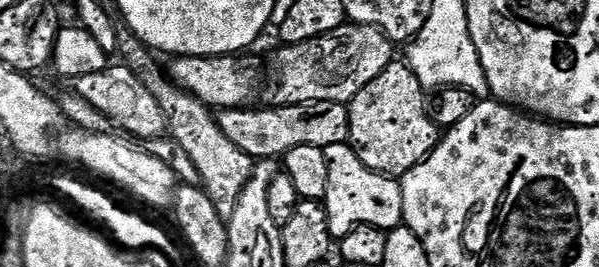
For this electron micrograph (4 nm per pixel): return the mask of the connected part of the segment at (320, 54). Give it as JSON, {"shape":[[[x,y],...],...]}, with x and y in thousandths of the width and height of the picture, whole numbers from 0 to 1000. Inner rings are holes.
{"shape":[[[576,82],[563,112],[516,157],[467,176],[452,255],[452,303],[446,315],[447,393],[467,404],[484,390],[516,382],[563,382],[584,393],[586,375],[636,262],[661,221],[661,169],[629,97]]]}

